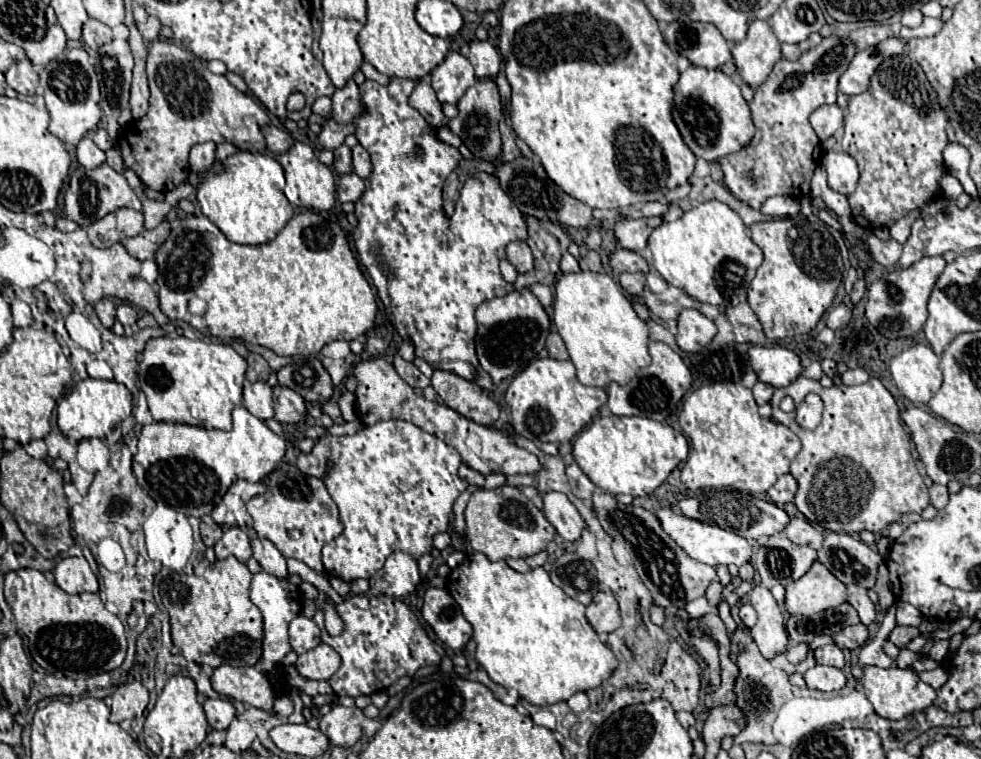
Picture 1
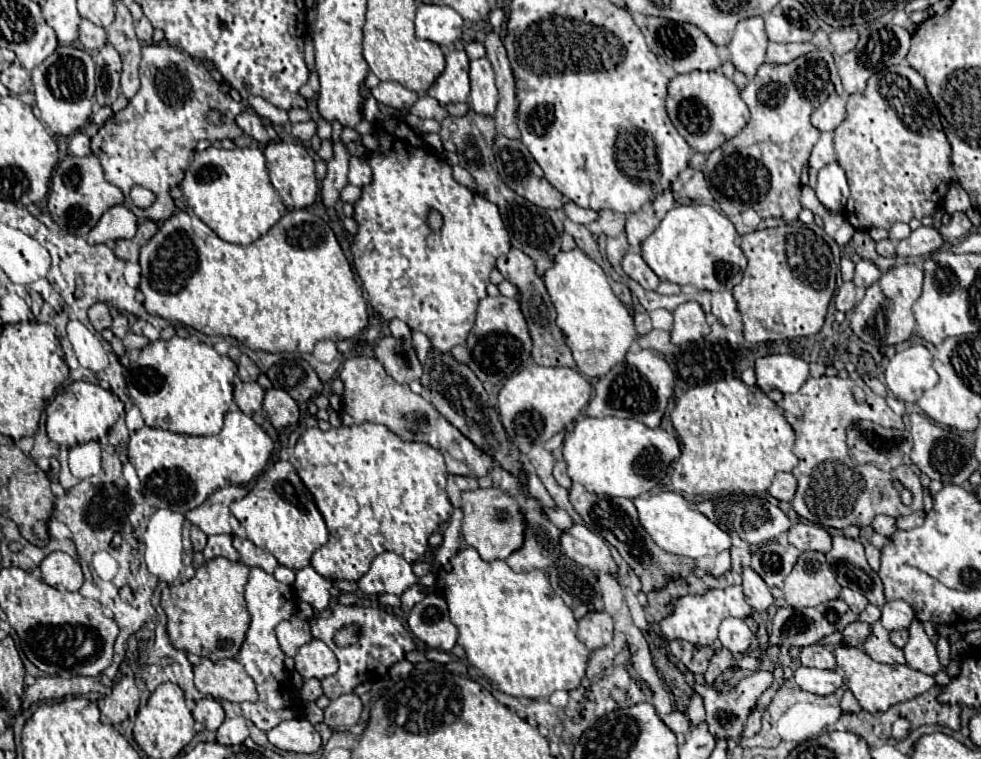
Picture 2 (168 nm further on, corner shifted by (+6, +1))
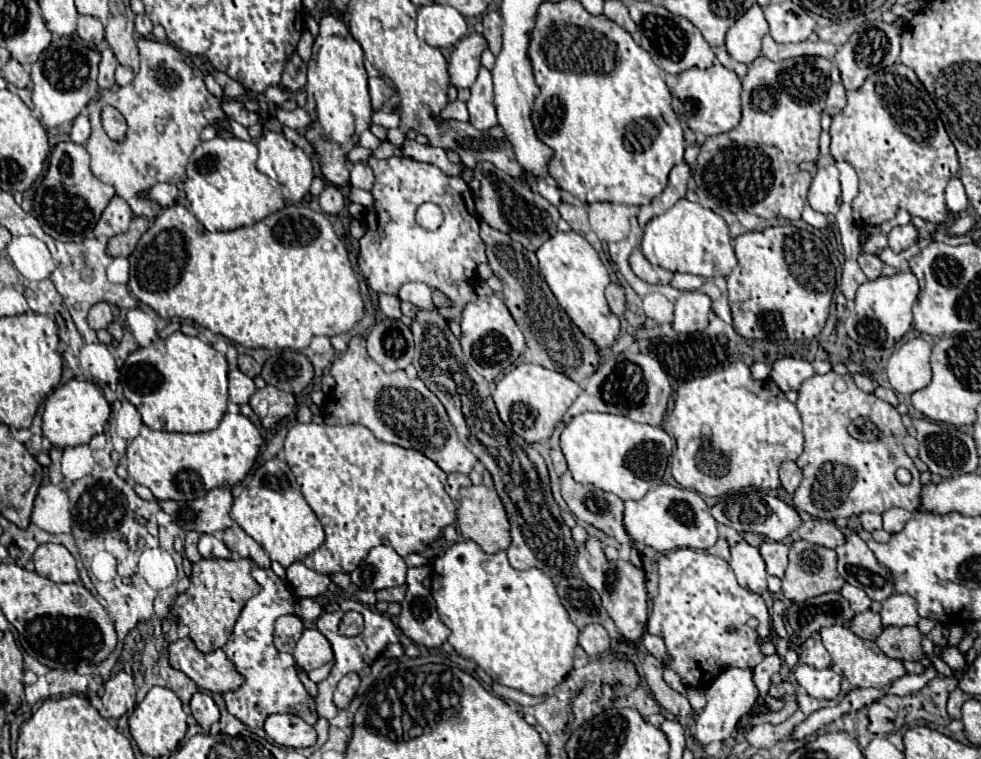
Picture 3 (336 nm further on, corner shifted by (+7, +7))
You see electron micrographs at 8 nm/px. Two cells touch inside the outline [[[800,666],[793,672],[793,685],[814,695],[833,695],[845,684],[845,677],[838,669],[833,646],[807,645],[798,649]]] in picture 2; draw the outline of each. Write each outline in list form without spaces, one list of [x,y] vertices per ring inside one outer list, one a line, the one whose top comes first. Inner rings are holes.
[[[820,642],[814,645],[807,645],[798,649],[798,662],[801,666],[822,670],[837,670],[838,666],[834,658],[833,646],[821,645]]]
[[[799,666],[793,672],[793,685],[814,695],[833,695],[845,684],[845,677],[837,670],[822,670]]]

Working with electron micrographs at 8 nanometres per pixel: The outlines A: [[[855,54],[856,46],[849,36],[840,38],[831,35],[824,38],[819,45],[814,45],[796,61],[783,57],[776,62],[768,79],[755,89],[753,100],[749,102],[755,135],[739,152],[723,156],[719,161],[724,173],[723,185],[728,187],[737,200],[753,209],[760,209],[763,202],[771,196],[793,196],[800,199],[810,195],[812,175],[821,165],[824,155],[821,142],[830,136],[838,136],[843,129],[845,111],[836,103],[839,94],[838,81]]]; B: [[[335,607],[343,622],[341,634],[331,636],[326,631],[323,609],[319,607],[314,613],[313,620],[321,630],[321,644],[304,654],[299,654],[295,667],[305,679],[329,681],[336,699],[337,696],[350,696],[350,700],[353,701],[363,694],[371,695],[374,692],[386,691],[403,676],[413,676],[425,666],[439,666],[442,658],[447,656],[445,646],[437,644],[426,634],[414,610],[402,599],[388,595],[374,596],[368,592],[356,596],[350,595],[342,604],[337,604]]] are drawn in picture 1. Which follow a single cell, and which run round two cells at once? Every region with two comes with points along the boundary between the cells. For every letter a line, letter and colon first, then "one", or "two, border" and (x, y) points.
A: two, border (835, 103), (820, 105), (808, 117), (809, 124), (821, 141)
B: two, border (321, 643), (327, 643), (340, 659), (340, 664), (329, 680)

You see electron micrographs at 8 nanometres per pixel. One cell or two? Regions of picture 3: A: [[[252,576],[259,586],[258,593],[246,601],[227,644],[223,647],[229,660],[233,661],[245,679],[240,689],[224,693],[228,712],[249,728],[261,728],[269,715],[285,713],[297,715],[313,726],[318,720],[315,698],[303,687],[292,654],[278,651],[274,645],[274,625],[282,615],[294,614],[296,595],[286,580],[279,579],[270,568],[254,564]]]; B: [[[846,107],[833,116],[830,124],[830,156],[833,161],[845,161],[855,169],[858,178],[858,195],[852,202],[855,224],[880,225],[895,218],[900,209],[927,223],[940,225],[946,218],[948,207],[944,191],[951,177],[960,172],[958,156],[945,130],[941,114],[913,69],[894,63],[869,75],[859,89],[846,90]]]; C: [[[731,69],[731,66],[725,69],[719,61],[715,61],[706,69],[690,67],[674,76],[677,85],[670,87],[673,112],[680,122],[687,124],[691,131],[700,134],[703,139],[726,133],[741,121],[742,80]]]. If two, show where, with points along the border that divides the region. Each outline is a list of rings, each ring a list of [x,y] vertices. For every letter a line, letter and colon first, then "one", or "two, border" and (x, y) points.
A: one
B: one
C: one

